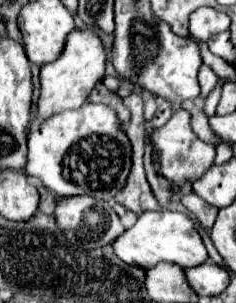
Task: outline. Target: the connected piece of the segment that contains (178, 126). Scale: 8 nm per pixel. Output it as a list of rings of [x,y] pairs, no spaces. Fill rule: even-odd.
[[[177,110],[165,126],[155,128],[151,132],[151,146],[157,150],[159,158],[159,176],[163,176],[169,182],[169,186],[183,186],[187,182],[195,182],[213,166],[215,160],[215,146],[199,140],[191,130],[189,120],[189,112]]]

